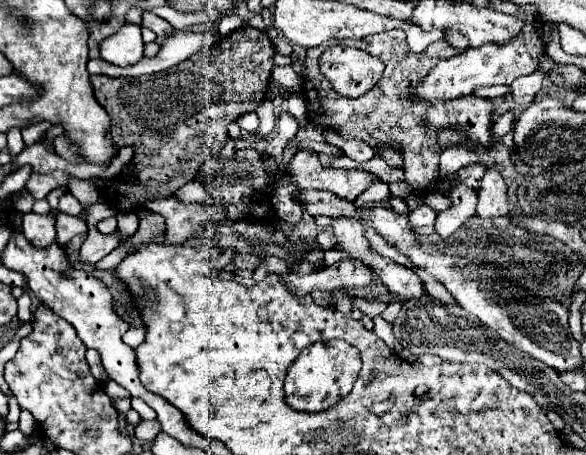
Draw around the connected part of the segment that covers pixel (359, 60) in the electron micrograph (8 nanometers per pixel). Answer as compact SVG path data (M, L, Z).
M332 46L319 59L321 73L342 96L356 99L381 79L384 64L363 50Z

